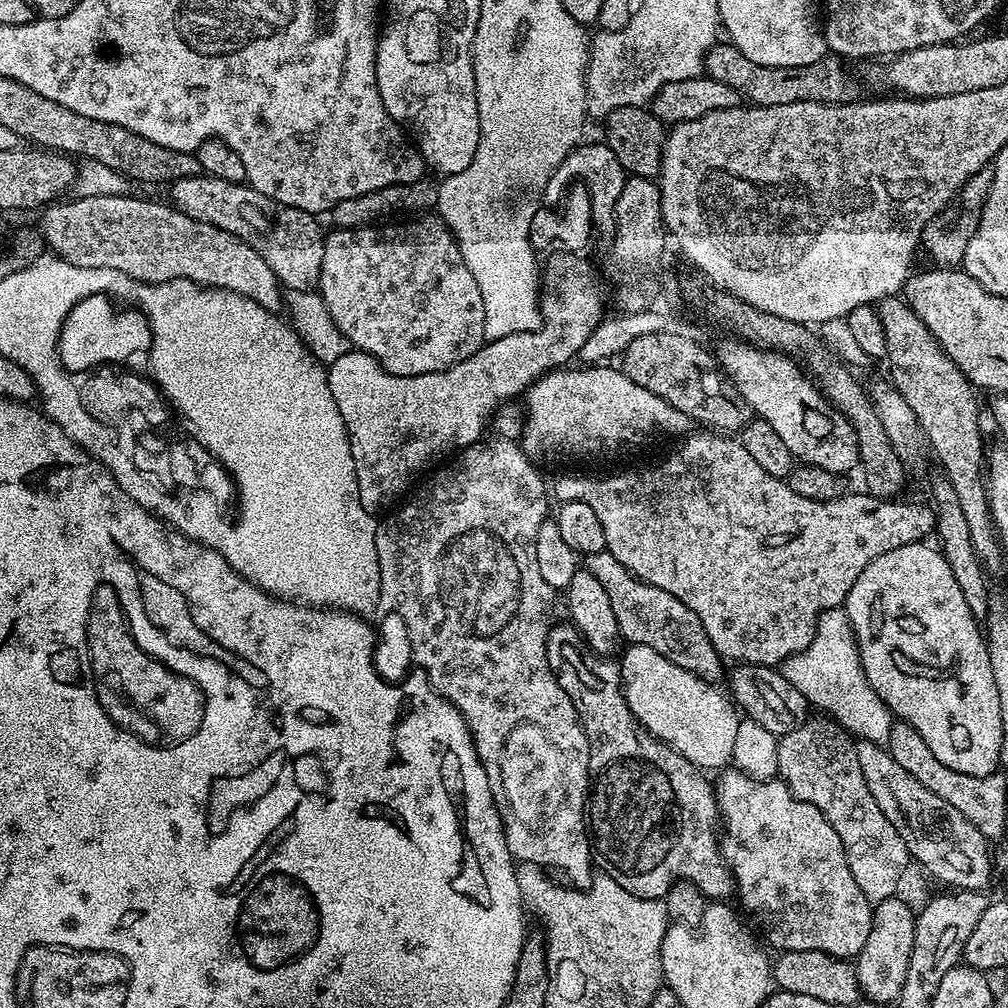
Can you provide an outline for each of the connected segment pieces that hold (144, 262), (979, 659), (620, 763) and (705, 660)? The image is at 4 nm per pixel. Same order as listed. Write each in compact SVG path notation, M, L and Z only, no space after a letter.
M130 195L82 197L73 199L72 204L53 203L43 209L38 231L59 259L74 266L122 270L122 274L146 284L191 280L206 288L224 288L242 294L263 308L281 307L280 281L246 242L205 220L182 214L171 203L159 204Z
M917 542L896 547L895 552L884 552L880 559L866 566L864 575L848 591L846 611L848 621L856 634L856 645L864 662L866 678L878 695L888 703L888 708L894 713L897 721L904 721L914 728L926 742L935 758L943 766L948 766L962 774L974 776L990 776L997 771L1002 763L1002 748L1006 743L1006 733L1002 730L1002 702L998 702L998 686L994 683L994 670L990 670L990 654L988 642L983 635L976 633L978 620L969 615L967 604L961 599L959 586L953 583L951 570L945 565L944 556L940 550L928 552L927 543Z
M565 622L565 624L556 624L553 623L548 630L548 637L546 638L546 658L548 659L548 665L550 666L550 670L554 674L554 678L558 682L558 686L562 686L562 690L568 695L570 698L570 702L574 706L574 710L578 714L578 718L580 719L580 724L584 728L584 733L586 734L586 738L588 739L588 749L590 750L590 766L588 767L588 778L590 781L590 791L588 793L588 803L586 805L586 820L590 825L590 851L594 857L594 864L597 869L603 875L609 876L610 878L614 878L614 882L618 882L618 886L622 886L622 890L626 890L630 894L634 894L638 898L646 898L647 900L658 900L668 895L668 892L675 884L679 884L681 882L687 882L689 884L693 884L700 893L704 897L706 897L709 901L712 902L724 902L729 898L728 895L733 895L734 892L734 881L728 871L728 865L722 862L722 848L718 843L718 809L716 807L716 794L713 788L713 785L710 783L710 780L707 780L705 773L701 771L701 769L697 768L695 764L690 763L683 754L680 752L676 752L672 747L668 744L662 743L656 736L650 735L645 728L639 724L634 718L634 714L630 710L630 706L626 702L626 698L624 697L624 686L620 682L620 665L617 663L615 659L609 658L607 656L600 656L596 651L588 645L588 643L580 637L580 631L576 629L576 625L571 622Z
M608 549L586 556L582 564L602 583L602 588L609 595L620 637L625 643L648 646L662 654L667 661L680 666L707 684L714 684L721 676L723 679L723 657L710 642L701 619L680 599L667 594L660 587L637 579Z

